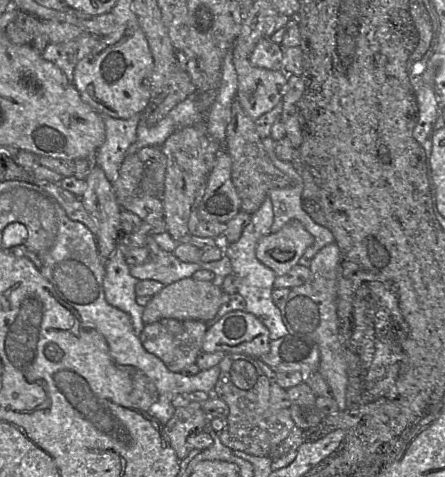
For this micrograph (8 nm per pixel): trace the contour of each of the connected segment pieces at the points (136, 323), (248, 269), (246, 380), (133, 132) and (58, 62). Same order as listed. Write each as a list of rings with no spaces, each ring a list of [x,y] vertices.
[[[120,236],[120,241],[117,243],[115,250],[105,261],[106,272],[103,287],[106,301],[129,314],[134,331],[140,336],[145,327],[142,320],[144,307],[136,301],[135,286],[139,279],[131,275],[130,266],[124,256],[127,248],[127,236]]]
[[[267,196],[261,207],[252,214],[252,218],[245,227],[240,239],[231,244],[224,244],[225,254],[229,257],[233,268],[233,274],[237,278],[237,293],[246,301],[245,311],[255,315],[267,327],[270,332],[271,341],[277,340],[288,334],[288,330],[282,320],[280,308],[272,299],[272,293],[275,289],[274,282],[277,275],[256,256],[258,241],[271,233],[273,222],[273,204],[270,196]]]
[[[227,353],[218,365],[220,374],[213,395],[229,407],[227,425],[219,432],[221,443],[231,450],[265,457],[288,436],[295,423],[289,408],[275,408],[271,405],[272,380],[263,373],[258,359],[243,353]]]
[[[141,113],[128,119],[103,117],[106,138],[97,150],[96,165],[104,171],[107,179],[114,183],[118,178],[119,168],[127,155],[127,150],[137,141],[137,127]]]
[[[82,35],[74,40],[58,44],[49,43],[42,52],[42,57],[61,69],[68,81],[73,83],[76,65],[98,43],[99,38],[93,35]]]

